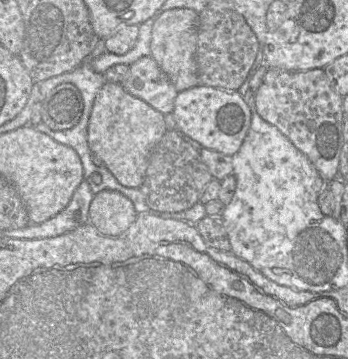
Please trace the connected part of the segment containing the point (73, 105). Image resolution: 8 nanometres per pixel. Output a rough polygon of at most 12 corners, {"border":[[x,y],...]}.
{"border":[[57,85],[40,98],[42,122],[51,130],[71,129],[83,113],[81,92]]}

